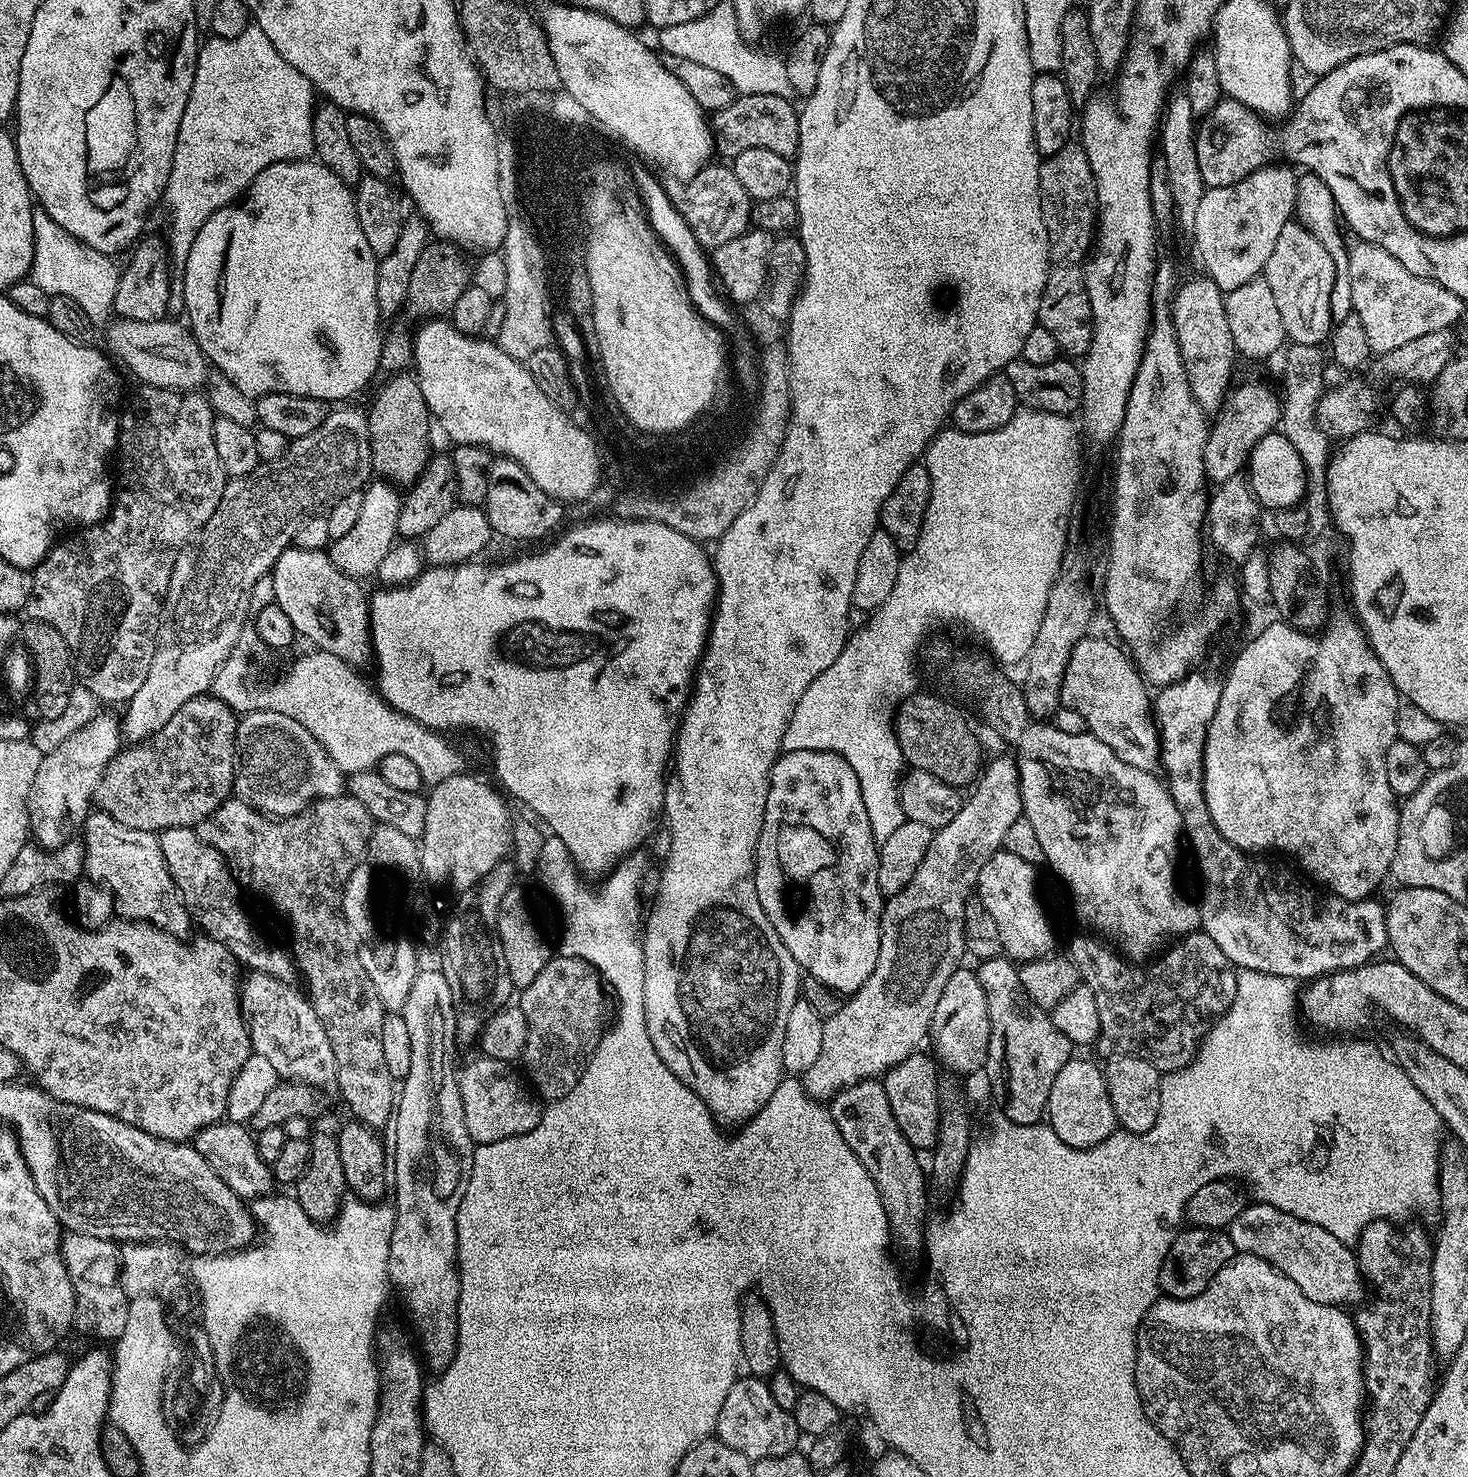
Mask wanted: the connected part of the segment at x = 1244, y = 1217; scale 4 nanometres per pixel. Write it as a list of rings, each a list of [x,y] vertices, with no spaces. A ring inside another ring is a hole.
[[[1252,1202],[1244,1207],[1238,1218],[1234,1218],[1226,1231],[1234,1242],[1237,1253],[1257,1256],[1270,1262],[1275,1268],[1282,1270],[1282,1274],[1289,1276],[1298,1290],[1306,1294],[1306,1298],[1311,1298],[1314,1302],[1356,1306],[1365,1299],[1366,1281],[1360,1274],[1360,1263],[1356,1260],[1355,1251],[1334,1238],[1330,1230],[1314,1226],[1314,1222],[1294,1218],[1294,1214],[1286,1214],[1269,1204]]]

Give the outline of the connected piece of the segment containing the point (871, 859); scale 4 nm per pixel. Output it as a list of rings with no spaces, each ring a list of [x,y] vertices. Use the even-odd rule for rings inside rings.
[[[794,750],[784,752],[776,757],[776,764],[768,774],[768,797],[760,837],[756,843],[756,893],[758,902],[770,918],[770,926],[782,938],[786,950],[800,965],[807,975],[813,976],[837,994],[851,994],[857,992],[864,985],[866,978],[874,970],[874,962],[878,962],[880,949],[880,919],[884,913],[885,895],[880,892],[878,884],[879,868],[878,841],[870,830],[870,820],[866,818],[866,804],[862,802],[862,786],[858,786],[858,776],[850,770],[850,762],[846,762],[838,754],[823,752],[822,750]]]

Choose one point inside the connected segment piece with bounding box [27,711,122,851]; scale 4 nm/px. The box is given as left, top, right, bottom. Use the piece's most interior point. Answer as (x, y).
(60, 798)

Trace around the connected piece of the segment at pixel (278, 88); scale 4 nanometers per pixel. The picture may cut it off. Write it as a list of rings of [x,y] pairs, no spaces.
[[[250,26],[246,30],[242,30],[242,34],[238,34],[238,38],[234,38],[233,40],[208,38],[205,44],[203,41],[196,53],[194,86],[190,90],[190,98],[186,102],[186,110],[182,110],[182,122],[178,126],[178,142],[174,150],[172,173],[163,195],[165,201],[169,200],[172,203],[173,234],[176,236],[185,236],[185,241],[192,241],[198,234],[198,230],[202,230],[204,223],[219,208],[225,208],[226,205],[239,200],[247,192],[249,186],[258,178],[258,174],[262,174],[262,170],[266,170],[266,166],[274,166],[278,162],[286,162],[287,160],[300,162],[305,158],[311,157],[313,155],[312,114],[314,111],[312,96],[314,97],[312,83],[301,72],[294,70],[294,66],[290,66],[290,62],[286,62],[282,58],[282,54],[278,54],[278,50],[274,50],[274,42],[270,42],[270,38],[266,38],[266,34],[262,34],[260,28]]]

